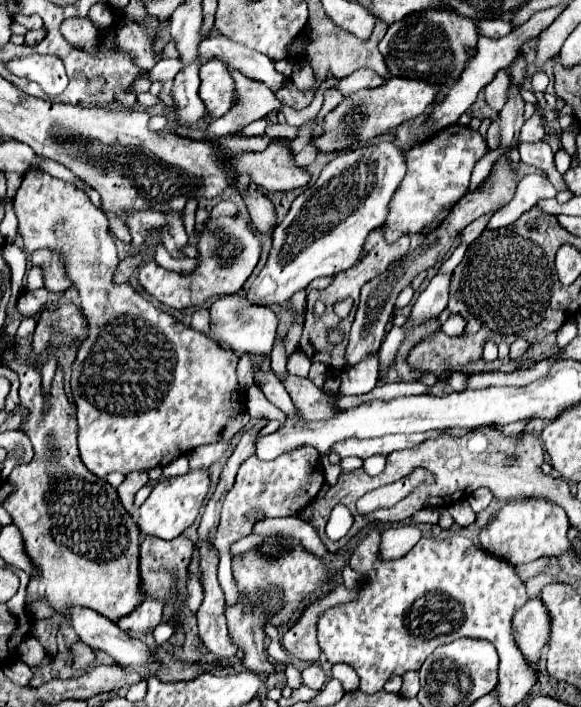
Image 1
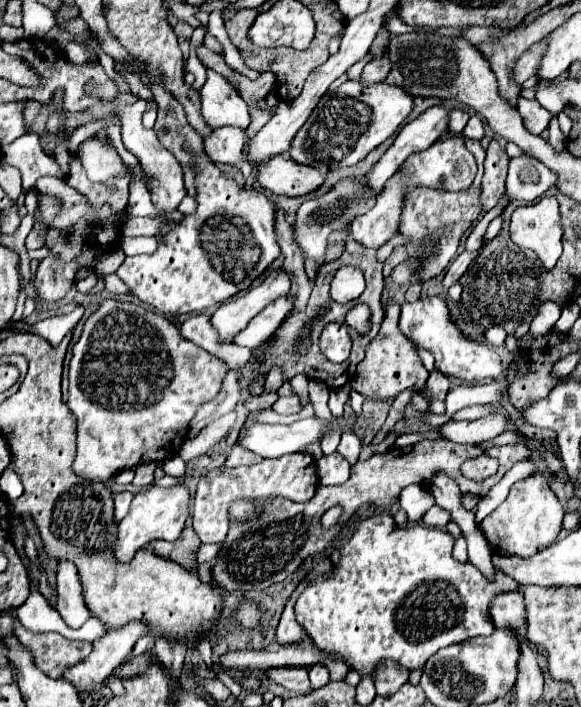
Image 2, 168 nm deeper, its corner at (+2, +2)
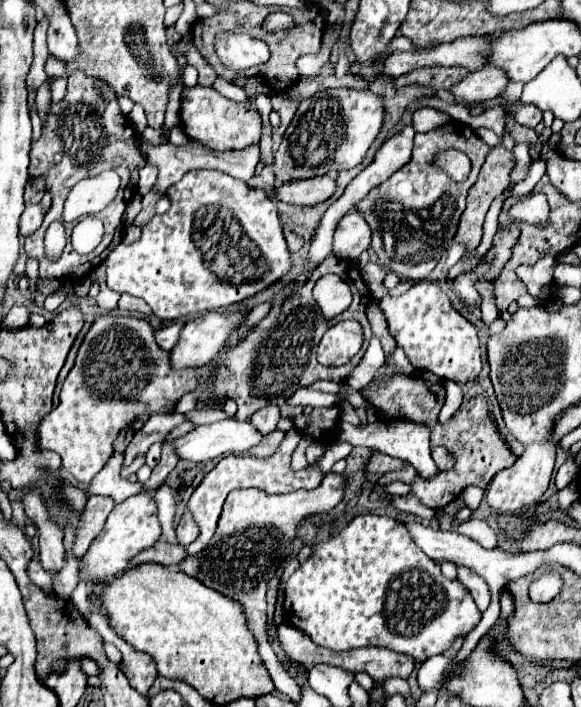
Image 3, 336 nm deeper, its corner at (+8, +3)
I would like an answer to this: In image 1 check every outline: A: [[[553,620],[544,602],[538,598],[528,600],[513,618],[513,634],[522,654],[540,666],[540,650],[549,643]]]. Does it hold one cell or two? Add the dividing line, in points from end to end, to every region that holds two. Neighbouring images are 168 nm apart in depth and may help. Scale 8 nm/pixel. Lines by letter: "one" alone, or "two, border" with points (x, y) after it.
A: one

